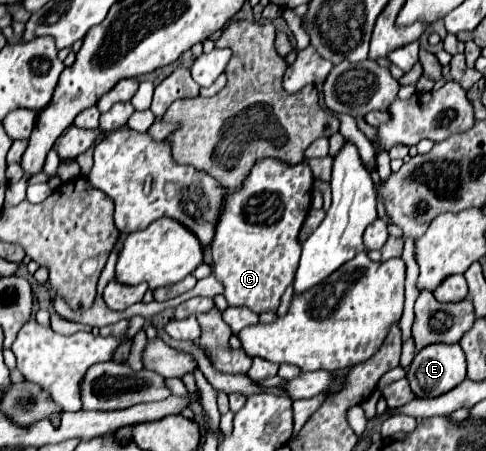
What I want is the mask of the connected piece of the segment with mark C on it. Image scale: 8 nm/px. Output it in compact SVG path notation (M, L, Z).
M264 157L254 163L240 189L226 189L210 253L228 305L242 305L254 313L278 309L298 269L300 229L311 206L313 181L306 163L288 165L282 159Z

